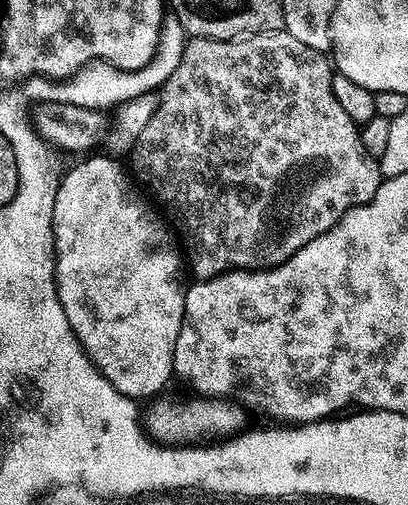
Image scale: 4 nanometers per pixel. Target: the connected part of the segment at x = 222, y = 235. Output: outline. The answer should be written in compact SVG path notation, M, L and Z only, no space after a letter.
M283 28L271 34L250 34L244 38L231 40L189 38L186 41L183 60L179 62L179 68L171 74L164 86L160 87L161 104L155 116L151 116L147 128L143 128L143 132L139 132L139 136L132 143L133 166L131 165L131 170L136 181L142 187L149 186L148 193L158 203L161 201L165 205L164 213L168 215L171 222L171 217L173 217L172 225L183 243L183 250L187 255L187 266L188 269L189 266L193 269L194 279L218 278L229 270L278 266L279 263L295 256L299 248L311 244L315 236L330 230L351 208L370 202L377 189L380 188L383 175L375 165L374 159L370 158L361 147L358 123L353 122L351 116L343 112L343 106L339 104L339 100L335 100L333 92L335 70L330 59L328 62L325 57L322 51L307 48L307 44L295 40L295 36L291 36Z

